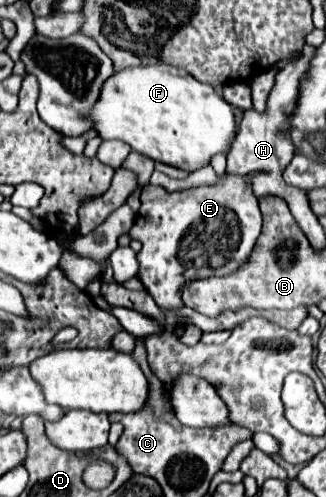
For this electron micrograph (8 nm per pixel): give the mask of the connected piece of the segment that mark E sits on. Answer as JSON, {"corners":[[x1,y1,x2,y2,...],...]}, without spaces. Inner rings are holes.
{"corners":[[221,174,219,180,211,186,197,186,181,192,167,192,163,186,147,184,141,192,141,208,137,212,135,224,129,230,131,240,139,240,143,244,141,252,137,254,139,260,139,278,145,290,153,296,155,304,163,310,179,310,183,308,181,290,187,282,231,274,237,264,247,260,251,254,255,240,261,232,261,212,257,204,257,196,253,194,251,186,239,174]]}

